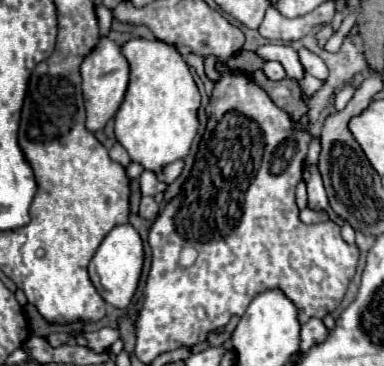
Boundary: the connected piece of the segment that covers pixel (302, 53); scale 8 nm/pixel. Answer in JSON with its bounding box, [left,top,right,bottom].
[299,48,329,82]

